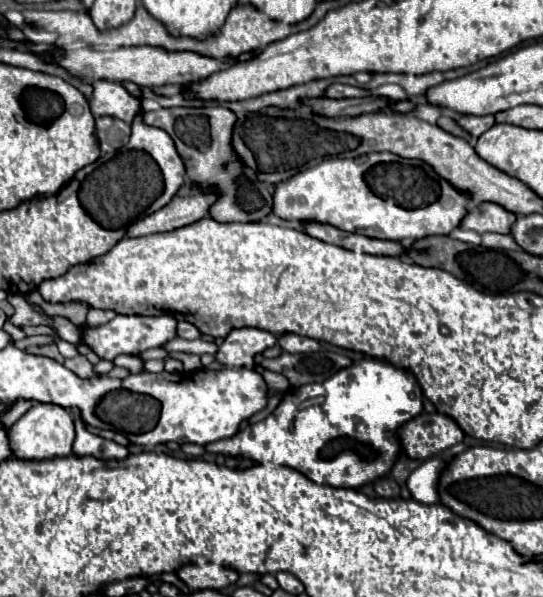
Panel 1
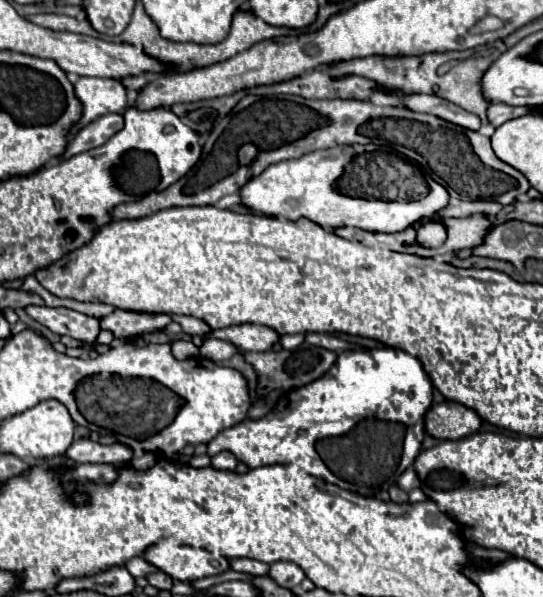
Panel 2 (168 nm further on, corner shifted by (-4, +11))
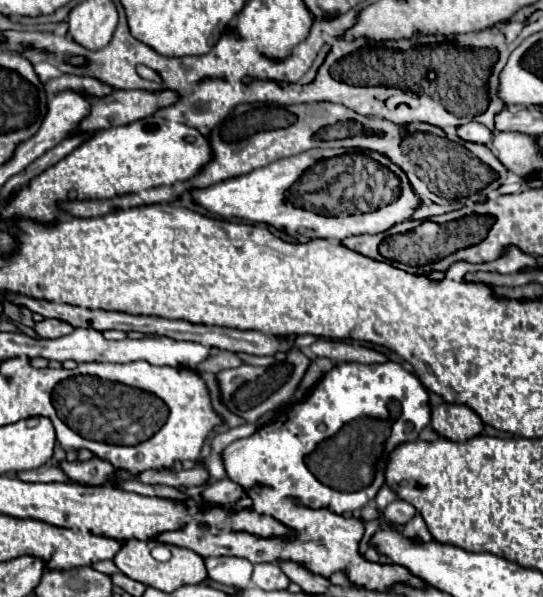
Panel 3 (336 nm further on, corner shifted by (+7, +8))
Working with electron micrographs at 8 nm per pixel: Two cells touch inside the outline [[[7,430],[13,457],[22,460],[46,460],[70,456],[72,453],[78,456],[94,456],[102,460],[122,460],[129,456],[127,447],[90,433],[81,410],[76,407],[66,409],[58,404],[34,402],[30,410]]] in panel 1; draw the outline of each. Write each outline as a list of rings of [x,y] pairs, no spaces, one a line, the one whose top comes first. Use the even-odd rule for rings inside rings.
[[[38,402],[28,410],[8,430],[13,457],[22,460],[46,460],[70,456],[75,440],[74,419],[66,408],[58,404]]]
[[[76,407],[67,408],[75,425],[75,440],[73,443],[73,453],[78,456],[94,456],[102,460],[122,460],[129,456],[129,450],[125,446],[117,444],[113,440],[101,438],[92,434],[87,429],[87,424],[83,420],[81,410]]]

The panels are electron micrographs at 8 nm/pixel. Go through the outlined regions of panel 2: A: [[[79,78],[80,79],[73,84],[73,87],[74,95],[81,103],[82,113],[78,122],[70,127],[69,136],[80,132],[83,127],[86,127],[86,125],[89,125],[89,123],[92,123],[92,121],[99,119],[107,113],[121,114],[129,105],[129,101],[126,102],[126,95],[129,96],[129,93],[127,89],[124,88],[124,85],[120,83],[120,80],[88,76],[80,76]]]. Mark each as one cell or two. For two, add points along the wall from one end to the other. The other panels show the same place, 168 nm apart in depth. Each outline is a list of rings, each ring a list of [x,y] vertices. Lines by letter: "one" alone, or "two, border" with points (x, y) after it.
A: one

